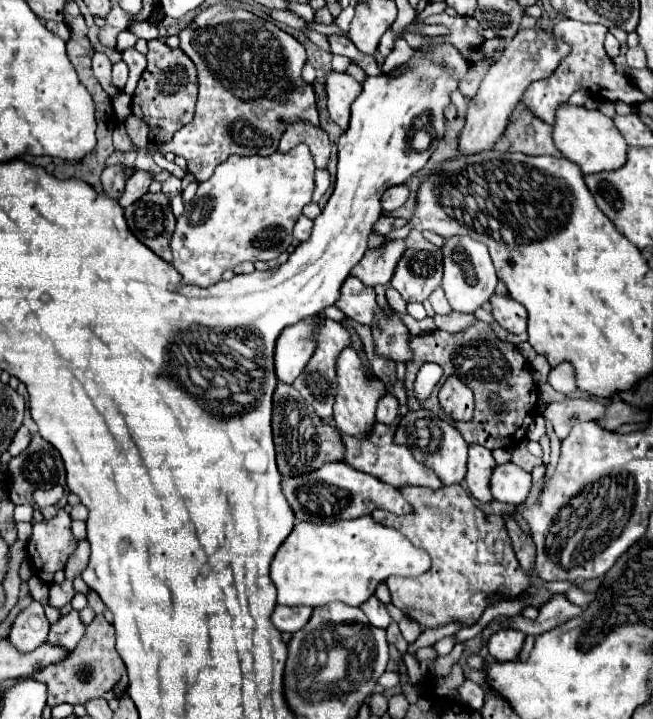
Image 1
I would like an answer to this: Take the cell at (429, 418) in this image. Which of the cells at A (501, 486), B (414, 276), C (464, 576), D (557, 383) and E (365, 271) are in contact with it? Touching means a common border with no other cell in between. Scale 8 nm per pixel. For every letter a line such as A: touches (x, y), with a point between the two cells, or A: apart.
A: apart
B: apart
C: touches (453, 484)
D: apart
E: apart

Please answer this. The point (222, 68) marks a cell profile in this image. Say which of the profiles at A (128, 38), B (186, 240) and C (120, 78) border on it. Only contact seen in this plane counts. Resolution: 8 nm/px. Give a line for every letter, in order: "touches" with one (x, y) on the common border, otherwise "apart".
A: apart
B: touches (239, 155)
C: apart

